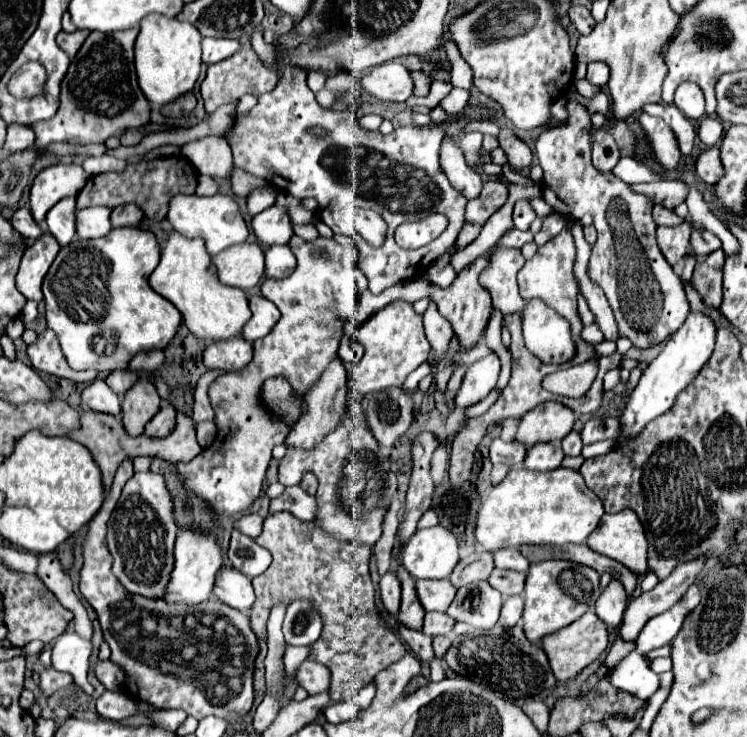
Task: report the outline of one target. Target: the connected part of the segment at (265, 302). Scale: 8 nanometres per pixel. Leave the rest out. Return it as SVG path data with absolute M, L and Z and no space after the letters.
M263 295L261 297L249 297L249 305L253 311L253 317L247 321L241 335L253 343L255 339L265 337L273 329L273 325L279 321L279 309Z

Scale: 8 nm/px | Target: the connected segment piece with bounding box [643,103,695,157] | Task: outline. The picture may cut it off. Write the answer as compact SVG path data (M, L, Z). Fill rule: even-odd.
M651 103L651 105L645 105L643 111L649 115L655 115L655 117L661 117L673 129L683 157L689 157L693 143L695 143L693 123L675 105L667 105L667 103Z

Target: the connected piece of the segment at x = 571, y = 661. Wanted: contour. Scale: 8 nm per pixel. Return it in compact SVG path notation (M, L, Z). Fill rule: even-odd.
M587 611L587 615L579 619L579 623L571 623L571 627L565 627L563 631L557 631L555 635L547 635L547 639L543 639L543 649L549 657L549 665L555 679L569 681L577 677L587 665L591 665L607 649L607 635L609 635L607 627L595 615L595 611Z

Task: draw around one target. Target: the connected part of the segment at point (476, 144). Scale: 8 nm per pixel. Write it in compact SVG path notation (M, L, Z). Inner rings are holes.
M469 133L463 135L463 139L458 139L457 145L465 151L467 163L473 167L479 157L479 149L482 147L483 135L481 133Z

